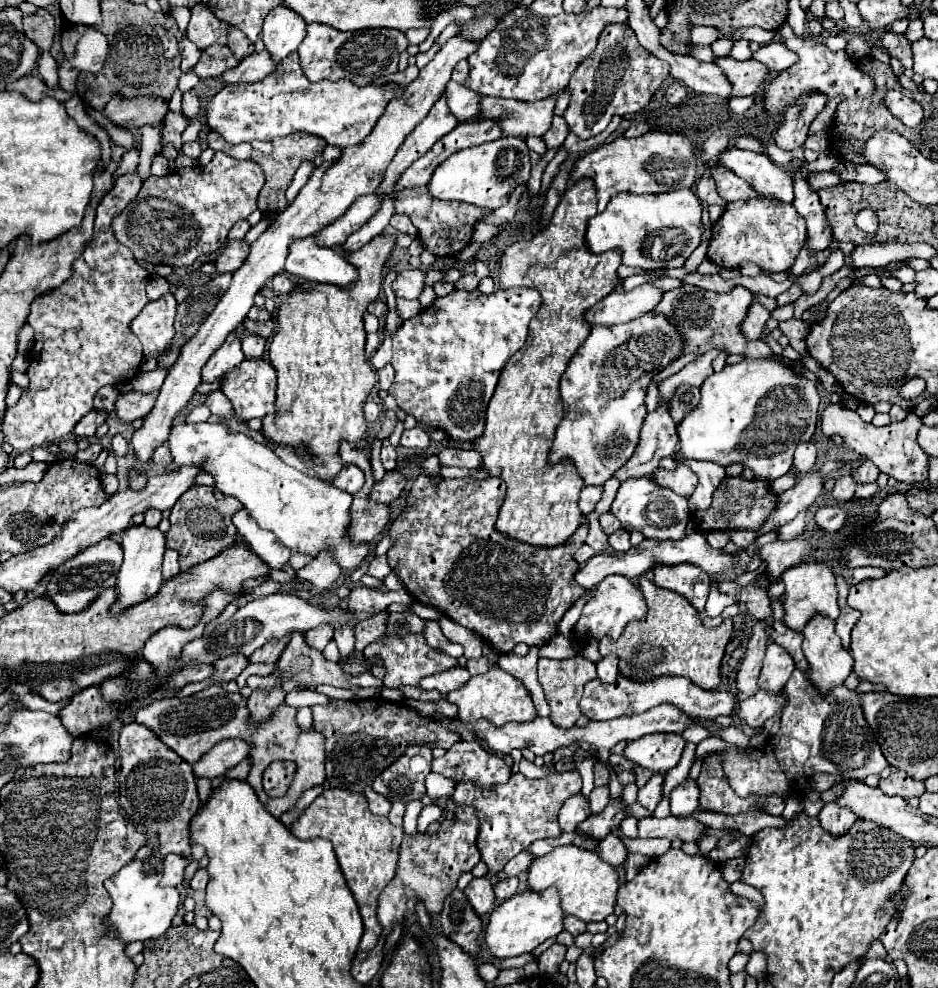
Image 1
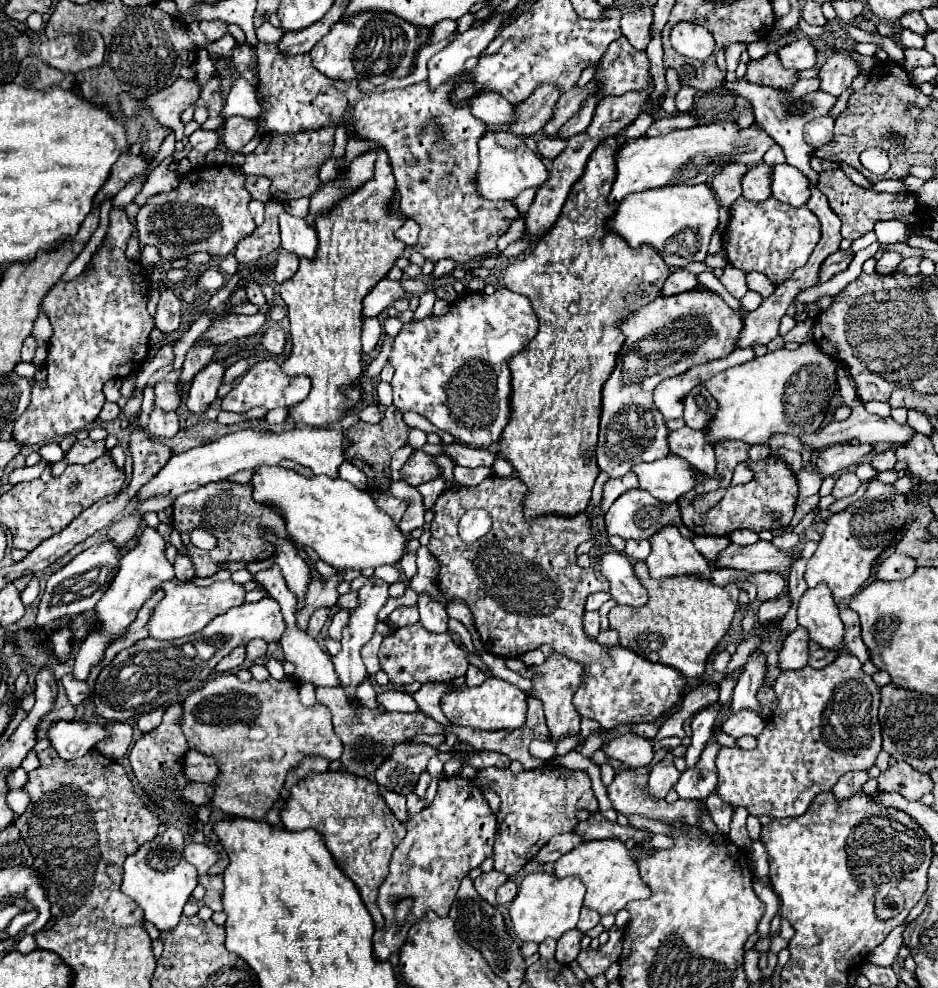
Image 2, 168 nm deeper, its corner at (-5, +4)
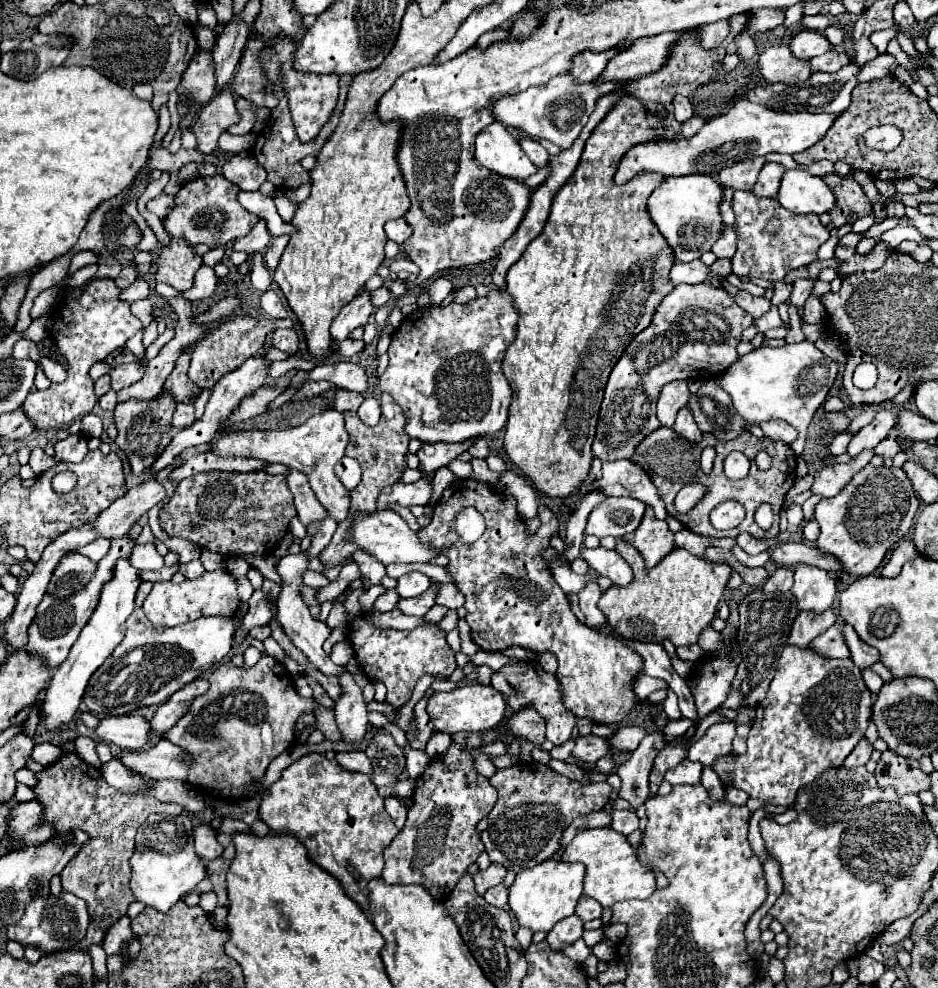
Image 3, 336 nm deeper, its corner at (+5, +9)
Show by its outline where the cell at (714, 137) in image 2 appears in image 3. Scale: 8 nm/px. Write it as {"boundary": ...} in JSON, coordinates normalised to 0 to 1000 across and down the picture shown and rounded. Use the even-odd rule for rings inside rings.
{"boundary":[[[788,100],[777,114],[756,120],[749,131],[739,137],[737,141],[724,139],[720,143],[715,141],[698,141],[692,145],[679,145],[675,147],[662,161],[658,175],[656,175],[656,187],[664,187],[677,177],[690,173],[690,175],[705,175],[705,177],[737,177],[737,175],[752,175],[752,177],[764,177],[771,169],[781,167],[786,163],[794,163],[801,159],[818,157],[822,153],[828,155],[852,155],[860,149],[875,143],[886,129],[890,116],[882,114],[828,114],[818,108],[805,106],[796,100]]]}

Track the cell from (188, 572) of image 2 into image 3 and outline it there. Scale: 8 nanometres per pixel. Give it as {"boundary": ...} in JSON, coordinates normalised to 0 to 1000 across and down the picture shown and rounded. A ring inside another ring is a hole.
{"boundary":[[[204,568],[204,570],[197,570],[197,572],[191,572],[191,578],[193,578],[199,586],[208,586],[208,584],[212,584],[219,576],[216,576],[214,568]]]}

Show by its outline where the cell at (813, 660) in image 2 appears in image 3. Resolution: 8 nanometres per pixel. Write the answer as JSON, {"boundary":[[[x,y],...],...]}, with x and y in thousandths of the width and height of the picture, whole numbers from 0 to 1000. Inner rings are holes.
{"boundary":[[[884,635],[877,643],[869,645],[862,651],[865,659],[871,659],[871,663],[875,665],[905,665],[905,657],[901,653],[901,647],[897,643],[894,635]]]}

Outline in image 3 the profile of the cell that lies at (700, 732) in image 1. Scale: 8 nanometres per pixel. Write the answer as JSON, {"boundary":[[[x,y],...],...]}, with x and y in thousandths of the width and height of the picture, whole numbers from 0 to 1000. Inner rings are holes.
{"boundary":[[[730,726],[723,729],[714,729],[708,737],[709,750],[714,751],[726,746],[739,734],[739,730]]]}

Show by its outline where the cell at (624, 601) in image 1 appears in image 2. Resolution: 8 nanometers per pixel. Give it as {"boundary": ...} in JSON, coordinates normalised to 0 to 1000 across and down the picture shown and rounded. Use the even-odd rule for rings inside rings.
{"boundary":[[[647,559],[641,563],[641,579],[651,591],[651,603],[658,611],[686,613],[690,609],[690,597],[675,579],[673,569],[660,559]]]}

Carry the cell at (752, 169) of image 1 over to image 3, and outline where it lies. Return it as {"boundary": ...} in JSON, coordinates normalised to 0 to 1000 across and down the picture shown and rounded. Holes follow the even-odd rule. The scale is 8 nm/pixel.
{"boundary":[[[839,171],[833,179],[828,203],[845,216],[882,216],[890,207],[890,199],[884,189],[860,173]]]}

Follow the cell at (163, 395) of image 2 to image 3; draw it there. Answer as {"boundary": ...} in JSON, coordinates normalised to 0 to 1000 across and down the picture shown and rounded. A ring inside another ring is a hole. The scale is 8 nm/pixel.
{"boundary":[[[197,355],[197,359],[193,359],[193,363],[189,363],[184,378],[178,382],[178,386],[174,390],[174,396],[182,398],[187,406],[197,406],[197,404],[201,404],[201,400],[214,398],[214,394],[199,382],[201,365],[204,365],[204,355]]]}

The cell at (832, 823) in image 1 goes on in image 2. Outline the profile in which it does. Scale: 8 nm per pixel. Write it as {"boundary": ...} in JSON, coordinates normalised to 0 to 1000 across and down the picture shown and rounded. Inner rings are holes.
{"boundary":[[[903,781],[901,785],[894,787],[894,791],[888,796],[888,804],[892,810],[909,806],[918,796],[926,789],[926,781]]]}

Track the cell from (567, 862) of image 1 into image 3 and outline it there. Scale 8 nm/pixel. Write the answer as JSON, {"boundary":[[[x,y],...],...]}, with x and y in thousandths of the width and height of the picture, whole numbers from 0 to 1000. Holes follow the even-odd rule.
{"boundary":[[[651,837],[615,843],[611,853],[600,859],[598,869],[619,871],[624,876],[626,882],[624,882],[622,906],[634,910],[641,918],[651,918],[656,912],[662,912],[662,910],[688,910],[696,906],[696,902],[700,900],[696,882],[688,882],[688,878],[679,873],[679,867],[675,865],[675,859],[668,853],[666,845],[658,843]]]}

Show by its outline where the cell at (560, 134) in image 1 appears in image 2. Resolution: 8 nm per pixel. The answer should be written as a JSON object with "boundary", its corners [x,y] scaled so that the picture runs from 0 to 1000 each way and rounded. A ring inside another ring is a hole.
{"boundary":[[[579,138],[575,144],[575,156],[577,156],[577,160],[585,160],[585,162],[590,162],[590,160],[594,160],[598,154],[600,154],[600,150],[604,148],[604,142],[600,142],[600,140],[585,140],[585,138]]]}

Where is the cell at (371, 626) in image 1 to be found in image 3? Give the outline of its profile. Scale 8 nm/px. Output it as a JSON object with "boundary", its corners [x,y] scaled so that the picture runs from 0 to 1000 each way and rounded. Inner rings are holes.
{"boundary":[[[464,596],[453,598],[449,604],[438,604],[438,606],[425,606],[423,616],[432,622],[453,622],[459,614],[464,612]]]}

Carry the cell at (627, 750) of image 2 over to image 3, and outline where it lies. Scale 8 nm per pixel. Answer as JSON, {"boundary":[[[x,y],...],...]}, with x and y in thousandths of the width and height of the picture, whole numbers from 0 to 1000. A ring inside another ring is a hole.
{"boundary":[[[624,744],[617,746],[613,750],[613,758],[611,764],[617,766],[619,770],[639,770],[645,764],[656,764],[656,760],[651,760],[651,750],[645,746],[634,746],[634,744]]]}

